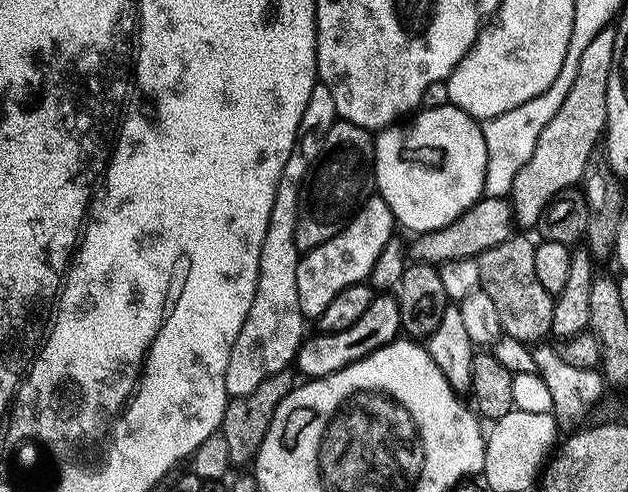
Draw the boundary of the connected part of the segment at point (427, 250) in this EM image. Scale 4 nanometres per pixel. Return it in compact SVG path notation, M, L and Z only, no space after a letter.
M483 198L476 206L472 206L464 215L452 222L452 226L444 226L444 230L423 232L417 237L415 244L408 248L409 255L419 264L441 266L448 262L460 260L477 260L492 246L500 246L500 242L508 242L515 235L516 221L514 210L509 199L491 200Z

